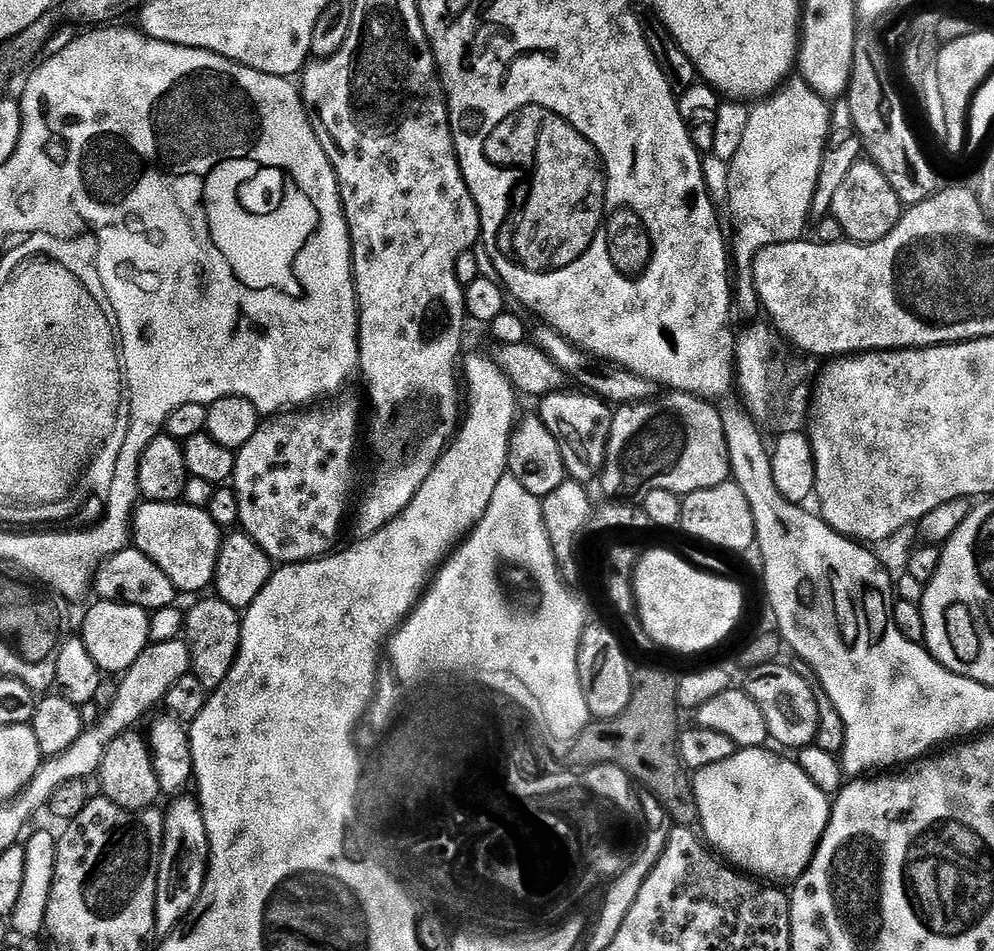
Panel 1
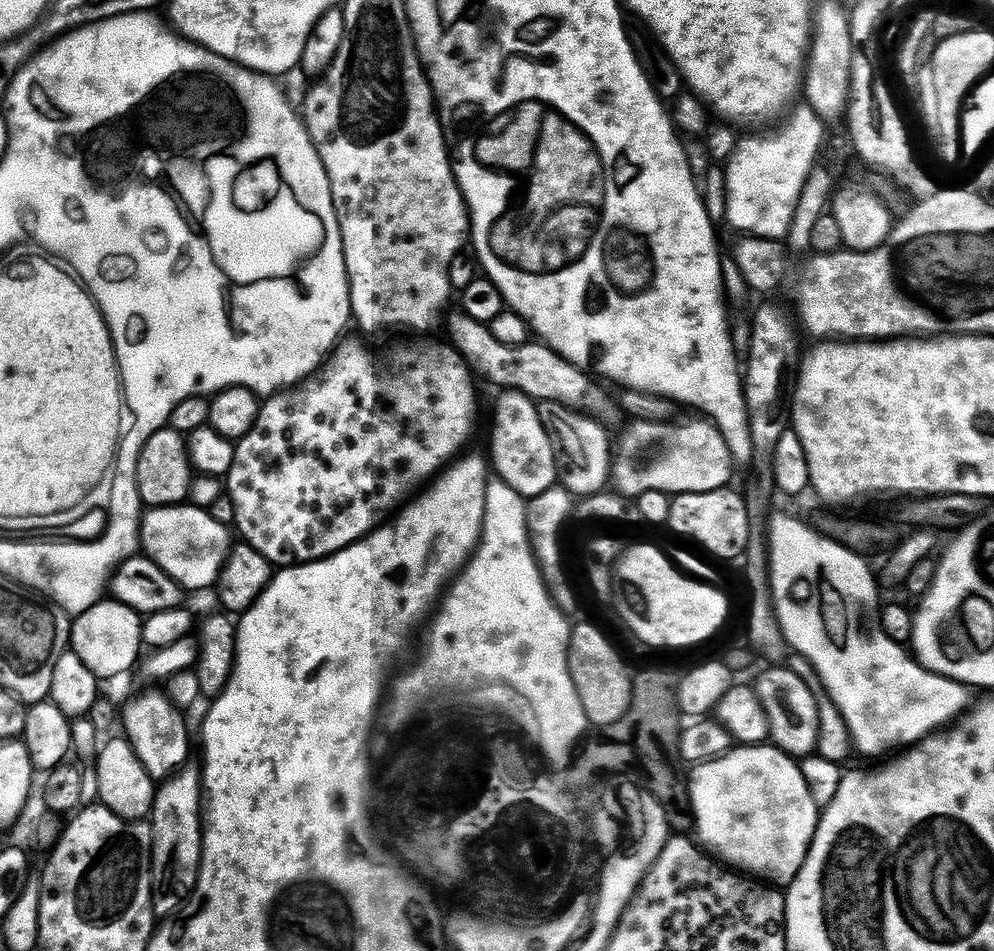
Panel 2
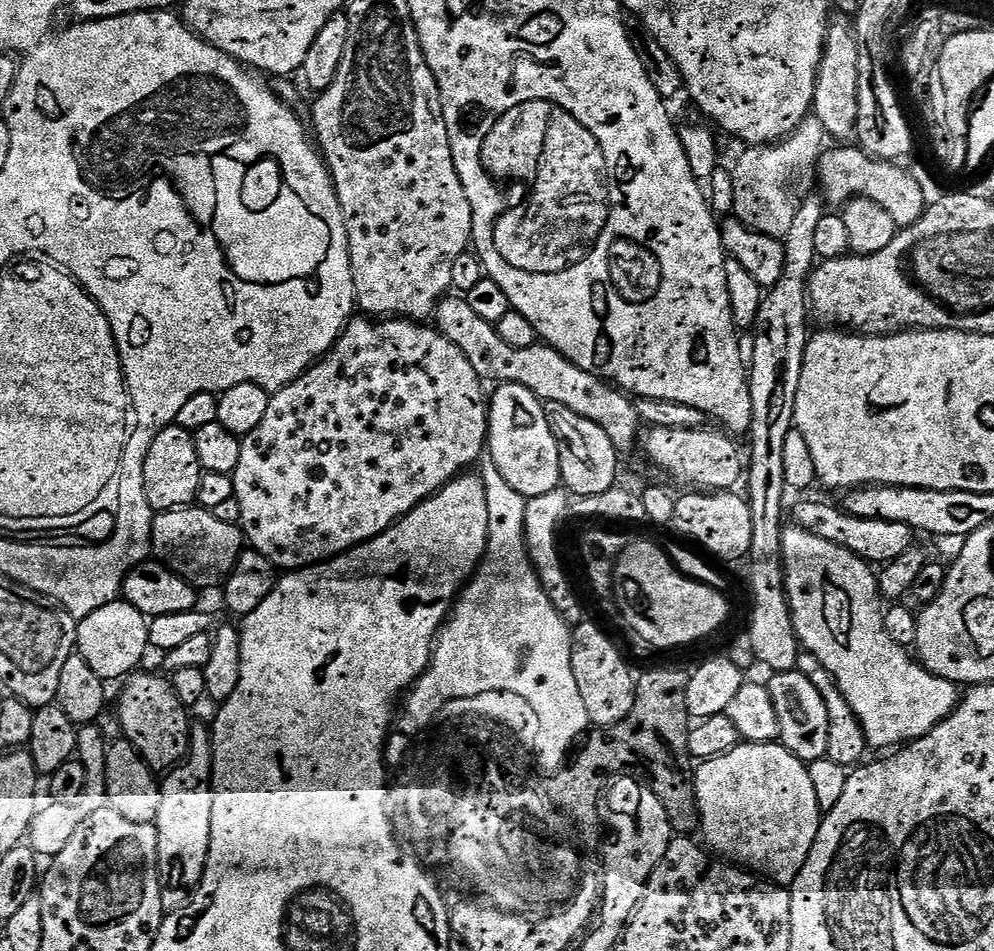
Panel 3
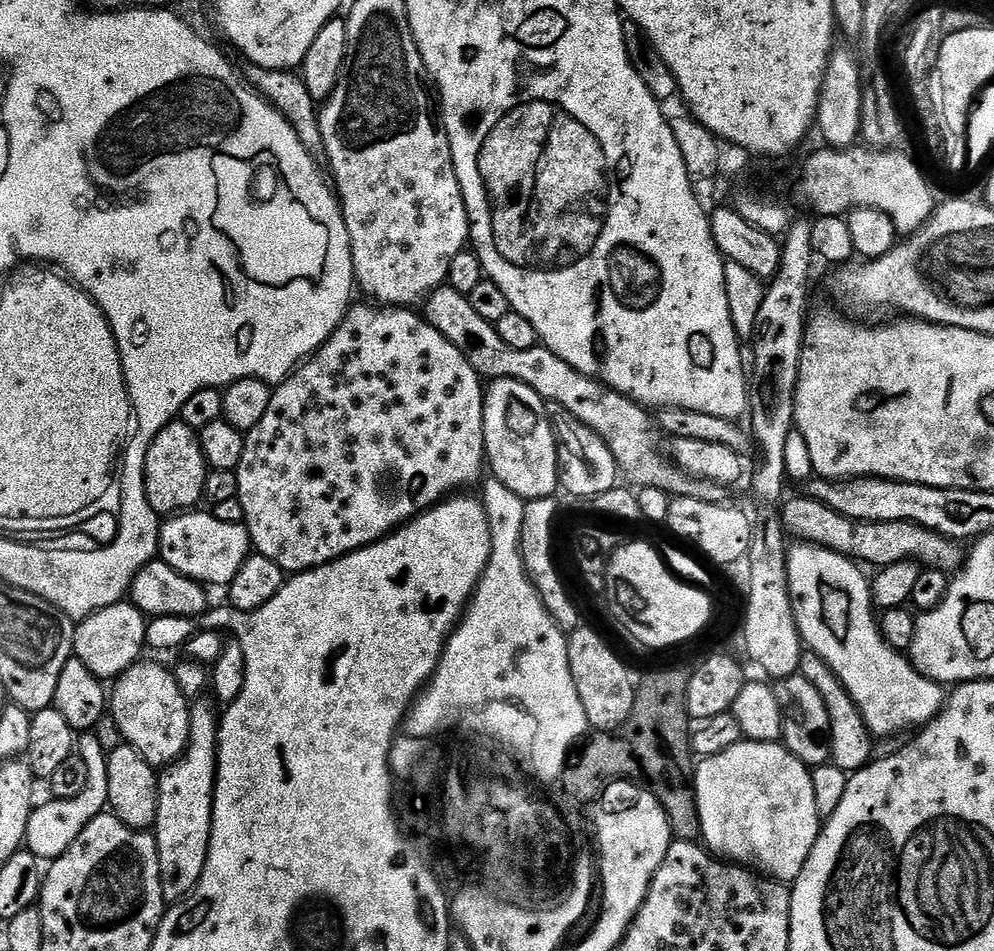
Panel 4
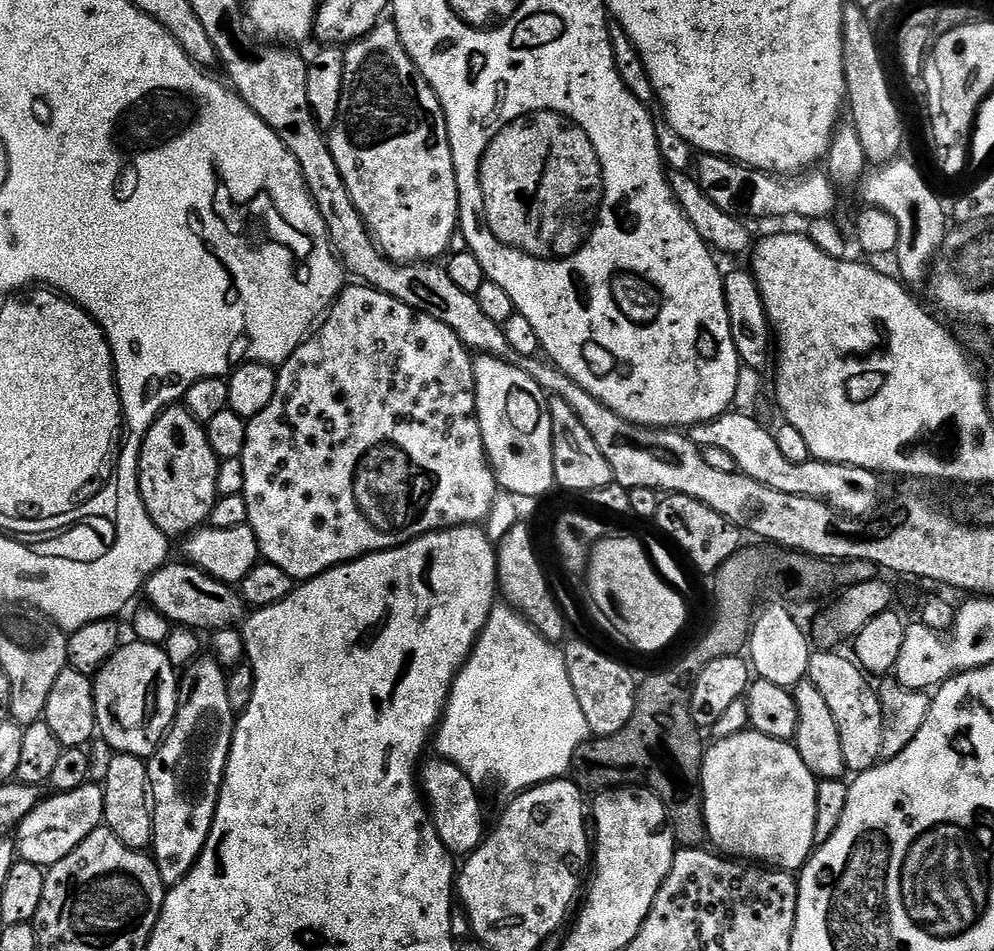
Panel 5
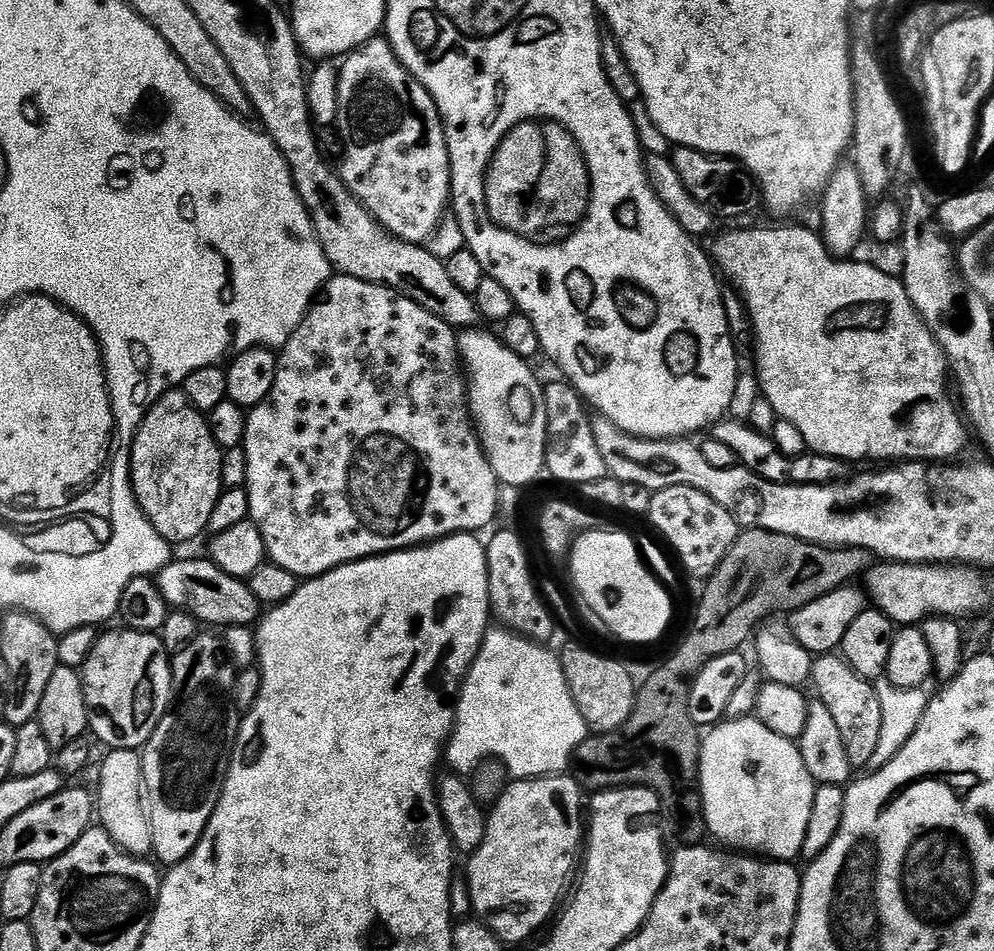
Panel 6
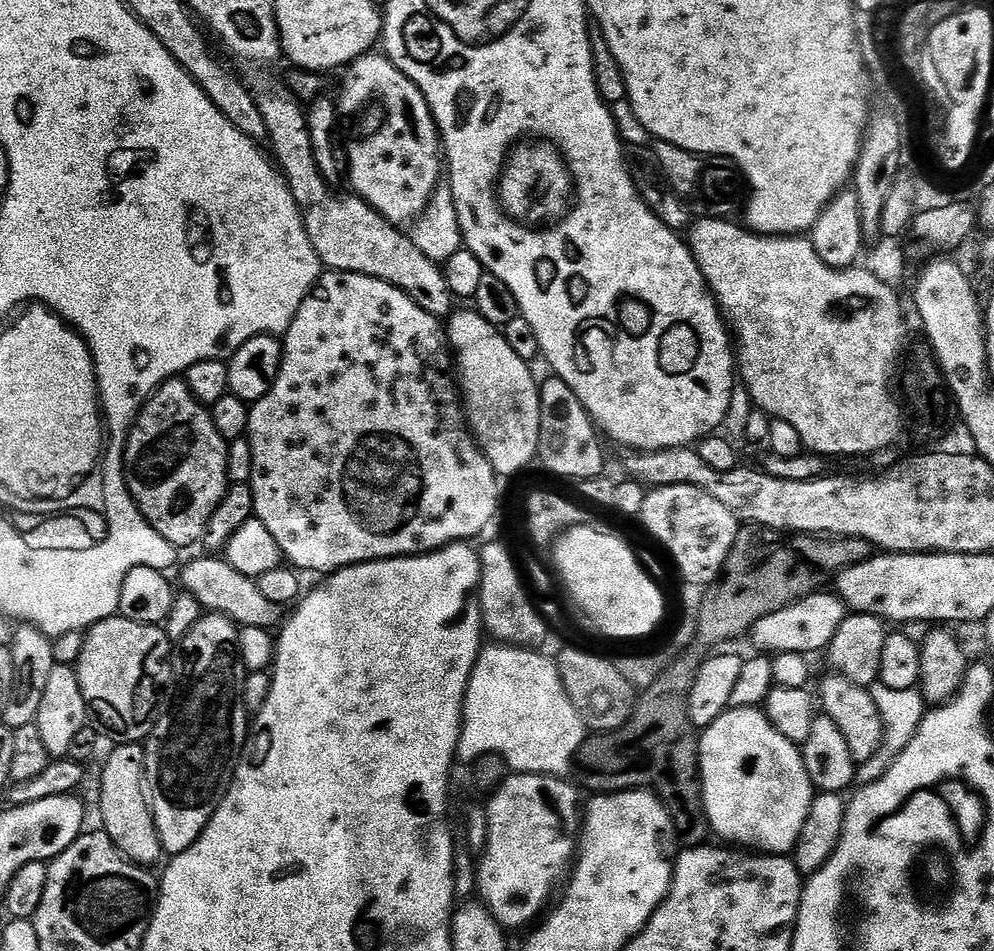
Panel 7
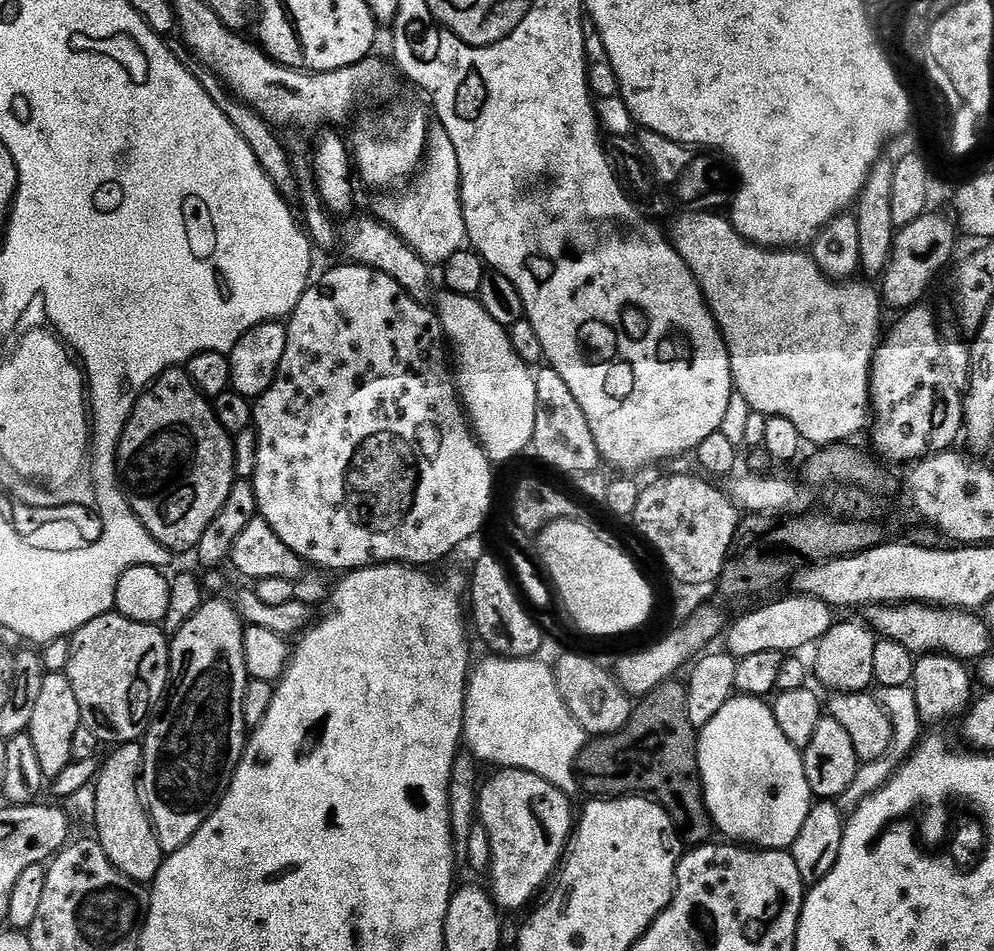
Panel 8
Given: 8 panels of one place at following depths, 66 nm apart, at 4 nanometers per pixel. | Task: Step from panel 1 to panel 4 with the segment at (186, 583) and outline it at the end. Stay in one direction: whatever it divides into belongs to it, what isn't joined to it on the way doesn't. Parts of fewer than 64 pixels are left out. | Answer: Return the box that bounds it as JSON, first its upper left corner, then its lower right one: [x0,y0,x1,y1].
[159,510,252,586]

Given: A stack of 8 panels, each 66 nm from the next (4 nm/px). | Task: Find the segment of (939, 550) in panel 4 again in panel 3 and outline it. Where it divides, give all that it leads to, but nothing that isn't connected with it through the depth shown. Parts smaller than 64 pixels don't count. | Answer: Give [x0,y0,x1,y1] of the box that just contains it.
[795,500,914,566]

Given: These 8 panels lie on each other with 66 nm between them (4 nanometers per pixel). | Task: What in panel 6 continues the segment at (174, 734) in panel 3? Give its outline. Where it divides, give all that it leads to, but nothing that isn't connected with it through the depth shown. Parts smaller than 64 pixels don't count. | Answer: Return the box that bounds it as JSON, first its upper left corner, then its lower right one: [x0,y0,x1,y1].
[84,632,174,749]

